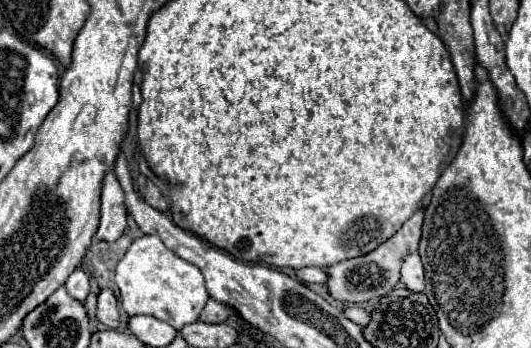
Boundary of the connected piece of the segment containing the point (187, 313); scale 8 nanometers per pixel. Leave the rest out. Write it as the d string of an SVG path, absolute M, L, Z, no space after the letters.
M144 235L130 245L122 261L116 265L114 281L120 289L122 307L130 317L152 315L160 321L170 323L178 331L184 325L194 323L202 313L206 301L210 299L200 269L180 259L156 235Z

